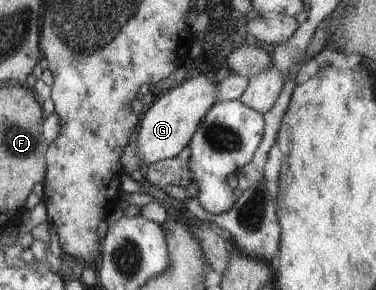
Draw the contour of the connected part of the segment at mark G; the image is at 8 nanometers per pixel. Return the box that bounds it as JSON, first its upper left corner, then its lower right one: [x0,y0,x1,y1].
[134,73,219,168]

